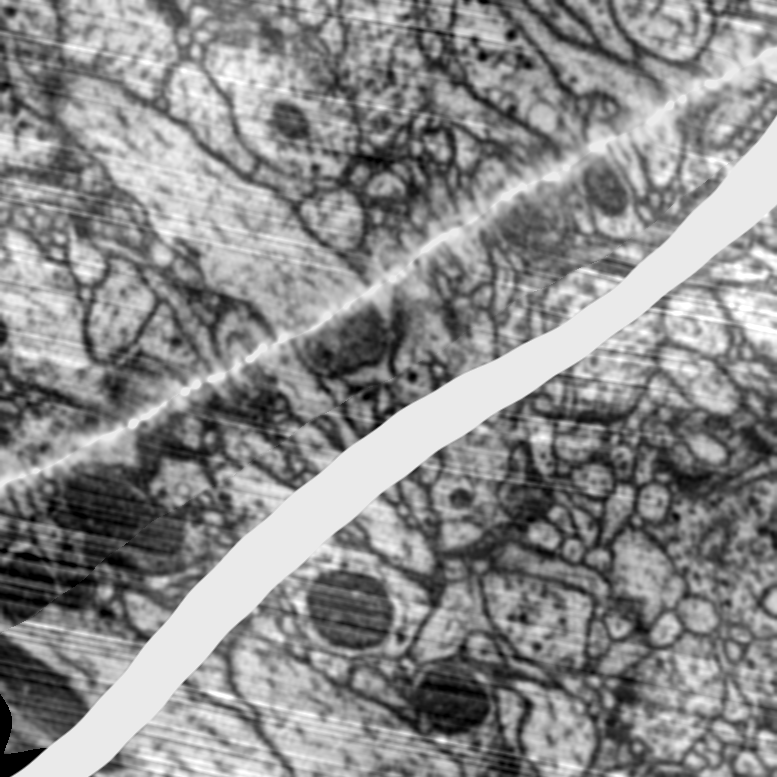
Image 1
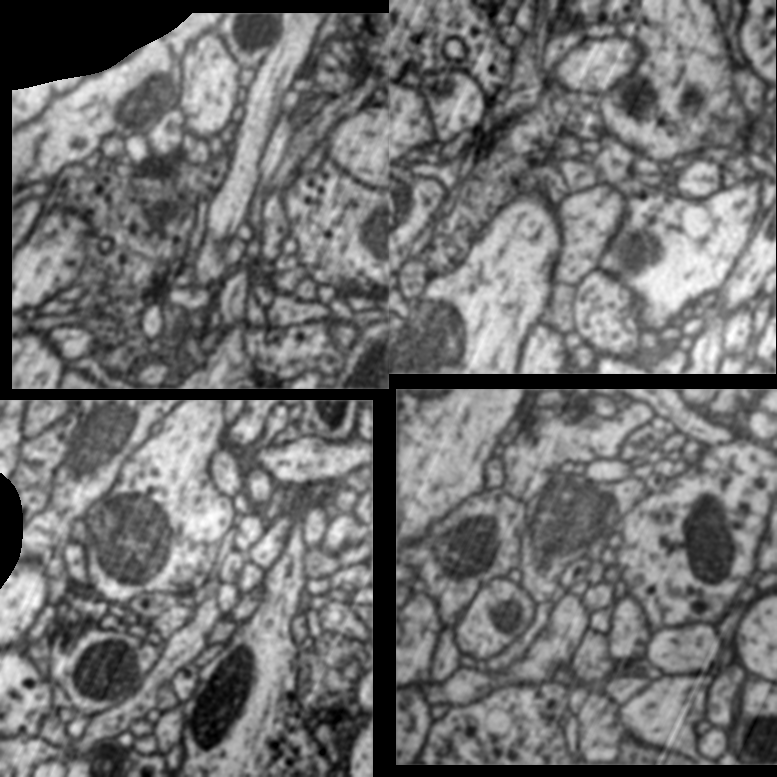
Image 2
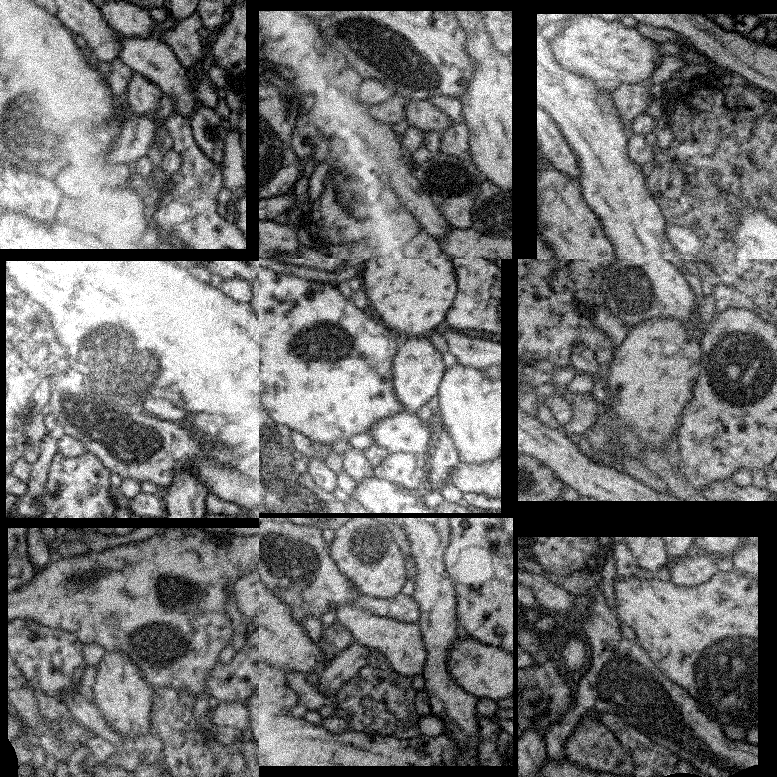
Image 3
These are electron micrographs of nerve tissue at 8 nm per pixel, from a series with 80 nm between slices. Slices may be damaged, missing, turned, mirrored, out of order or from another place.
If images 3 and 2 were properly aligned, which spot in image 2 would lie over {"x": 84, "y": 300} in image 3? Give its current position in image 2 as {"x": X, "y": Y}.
{"x": 480, "y": 305}

